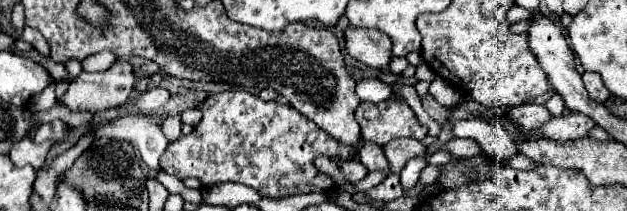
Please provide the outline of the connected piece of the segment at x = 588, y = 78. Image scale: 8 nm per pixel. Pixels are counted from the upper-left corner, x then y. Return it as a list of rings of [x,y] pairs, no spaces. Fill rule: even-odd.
[[[583,73],[583,83],[585,83],[585,89],[589,91],[589,97],[595,99],[597,103],[605,103],[605,99],[609,99],[611,93],[603,85],[601,75],[597,75],[597,73]]]

